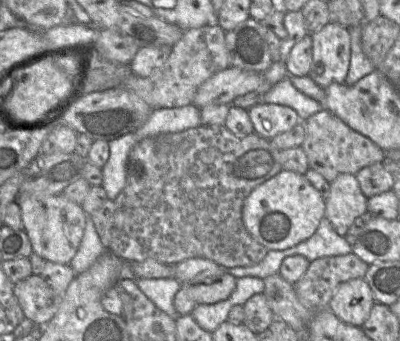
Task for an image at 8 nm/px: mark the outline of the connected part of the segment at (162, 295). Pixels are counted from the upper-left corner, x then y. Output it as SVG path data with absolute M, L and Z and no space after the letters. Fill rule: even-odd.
M174 277L158 279L140 278L135 280L140 291L160 310L176 321L179 314L174 307L174 297L181 289L182 284Z

